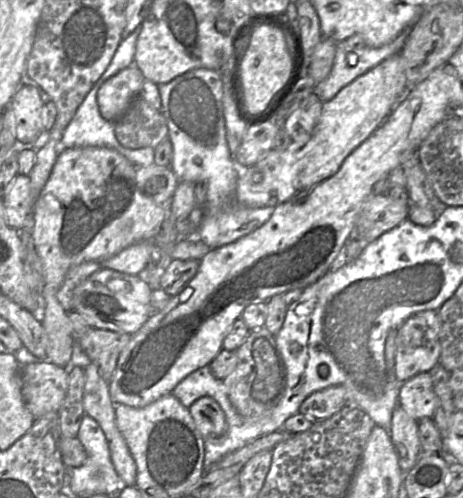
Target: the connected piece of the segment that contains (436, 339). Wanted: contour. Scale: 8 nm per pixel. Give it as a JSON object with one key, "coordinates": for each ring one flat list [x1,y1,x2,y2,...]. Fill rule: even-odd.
{"coordinates":[[426,310,408,318,398,329,394,373,404,383,421,372,430,372,441,354,438,311]]}

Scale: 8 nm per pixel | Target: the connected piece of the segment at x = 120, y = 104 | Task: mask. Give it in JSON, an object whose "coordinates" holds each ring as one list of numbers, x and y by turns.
{"coordinates":[[134,64,109,78,97,94,101,116,110,122,117,121,139,96,144,80]]}

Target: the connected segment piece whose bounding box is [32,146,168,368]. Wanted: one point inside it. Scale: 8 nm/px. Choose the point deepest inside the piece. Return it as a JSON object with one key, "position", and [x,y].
{"position":[91,208]}

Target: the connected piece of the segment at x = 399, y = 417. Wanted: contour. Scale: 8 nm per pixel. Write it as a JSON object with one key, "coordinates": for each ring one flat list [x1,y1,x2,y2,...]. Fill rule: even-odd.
{"coordinates":[[397,405,392,414,389,435,396,449,401,470,404,473,410,471,422,454,418,421,411,418,400,405]]}

